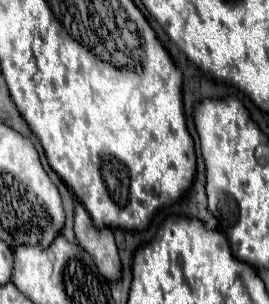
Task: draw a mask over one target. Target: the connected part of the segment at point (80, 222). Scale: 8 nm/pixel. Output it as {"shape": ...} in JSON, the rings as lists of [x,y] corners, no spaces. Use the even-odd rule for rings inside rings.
{"shape":[[[76,200],[74,210],[74,234],[78,244],[92,254],[96,266],[100,266],[100,274],[108,280],[120,280],[122,264],[118,256],[118,248],[114,242],[114,234],[110,228],[96,228],[86,212],[86,208]]]}

